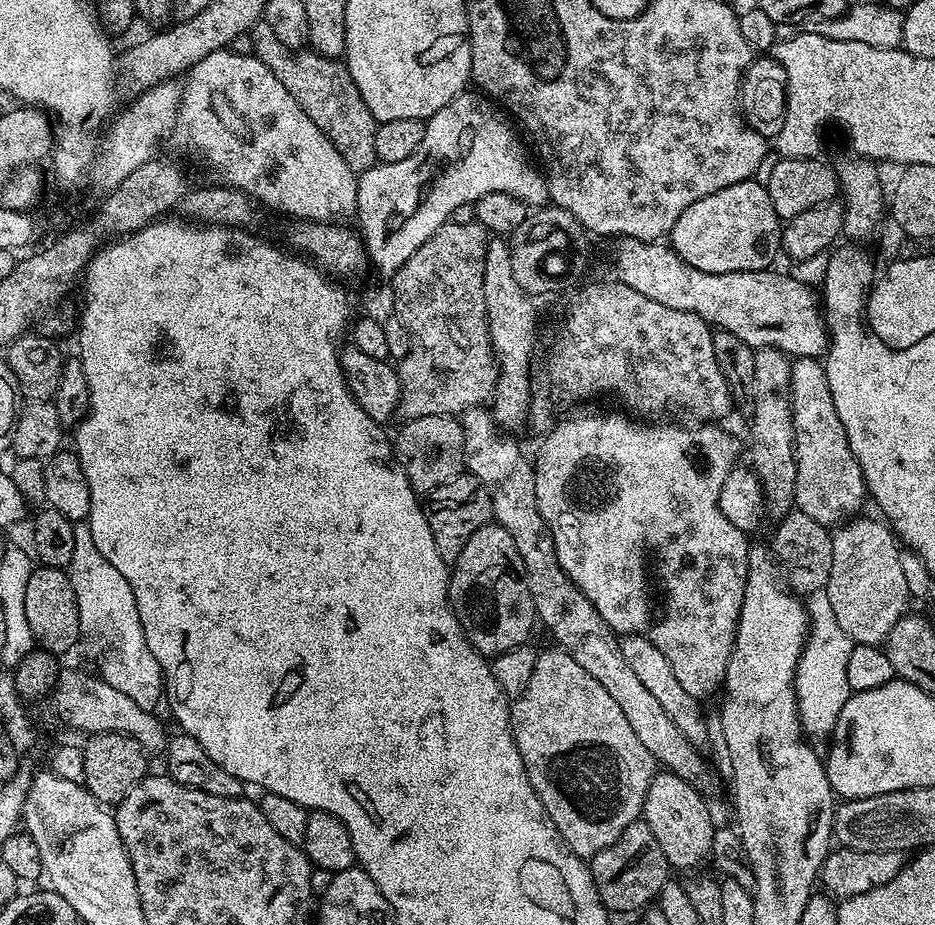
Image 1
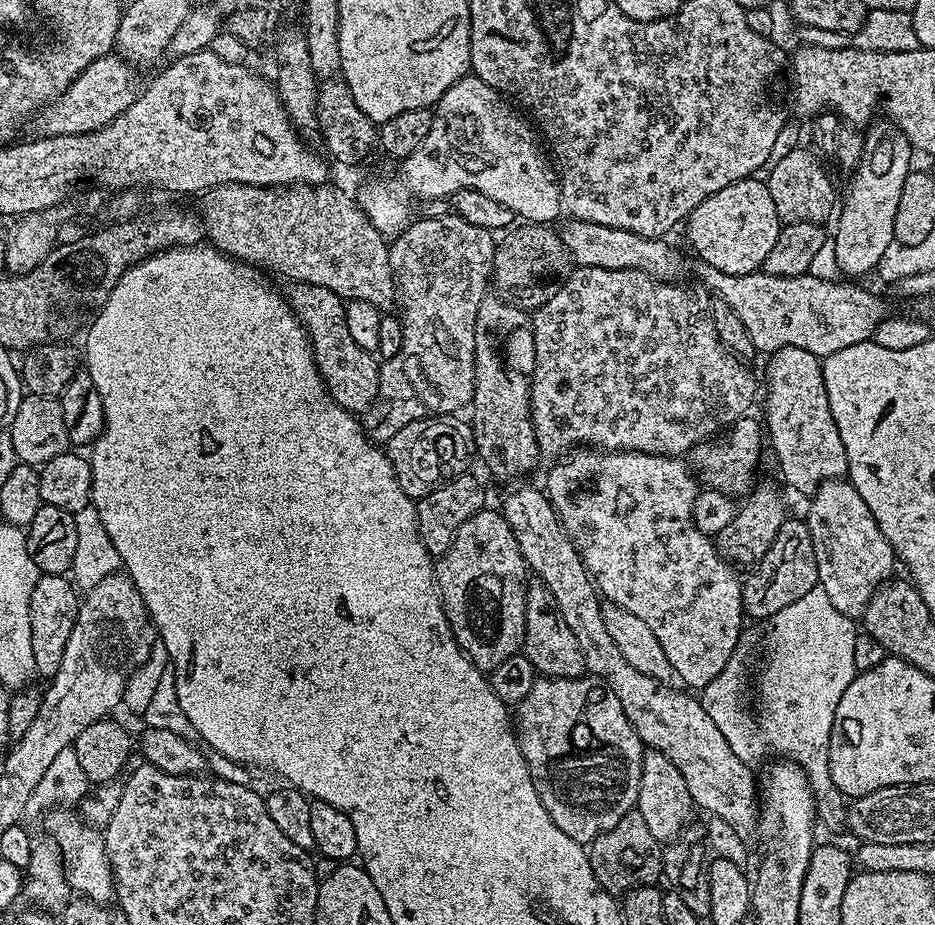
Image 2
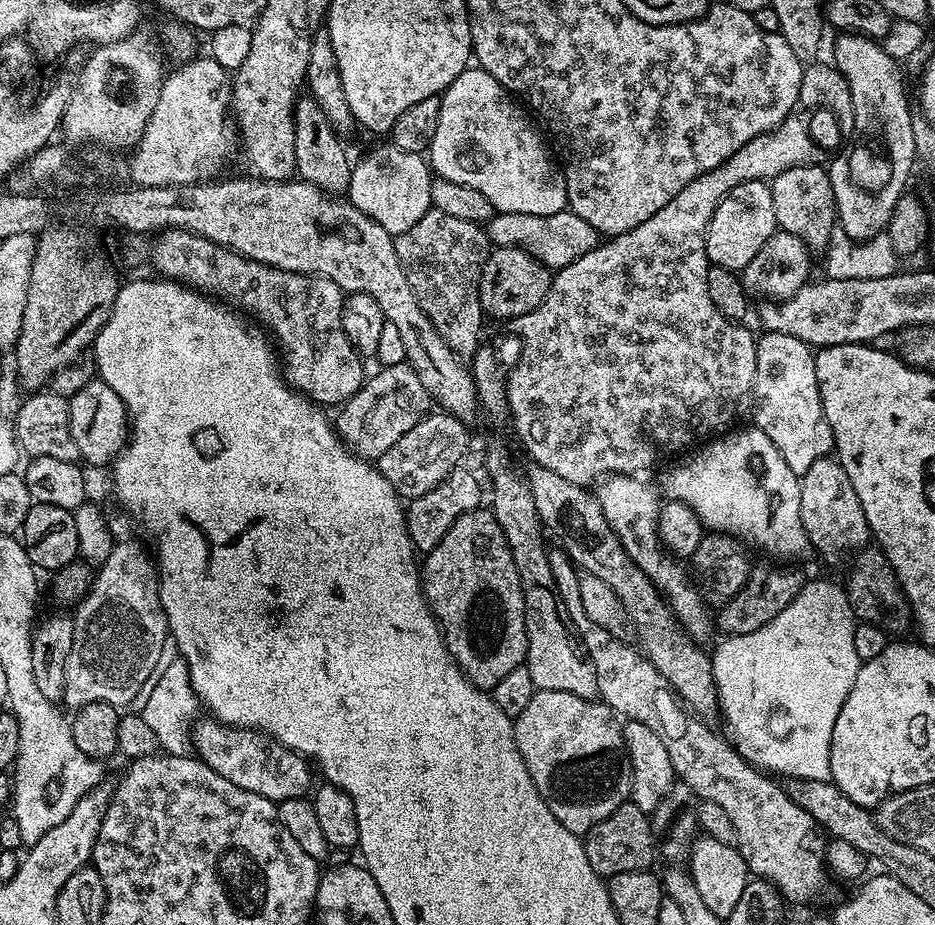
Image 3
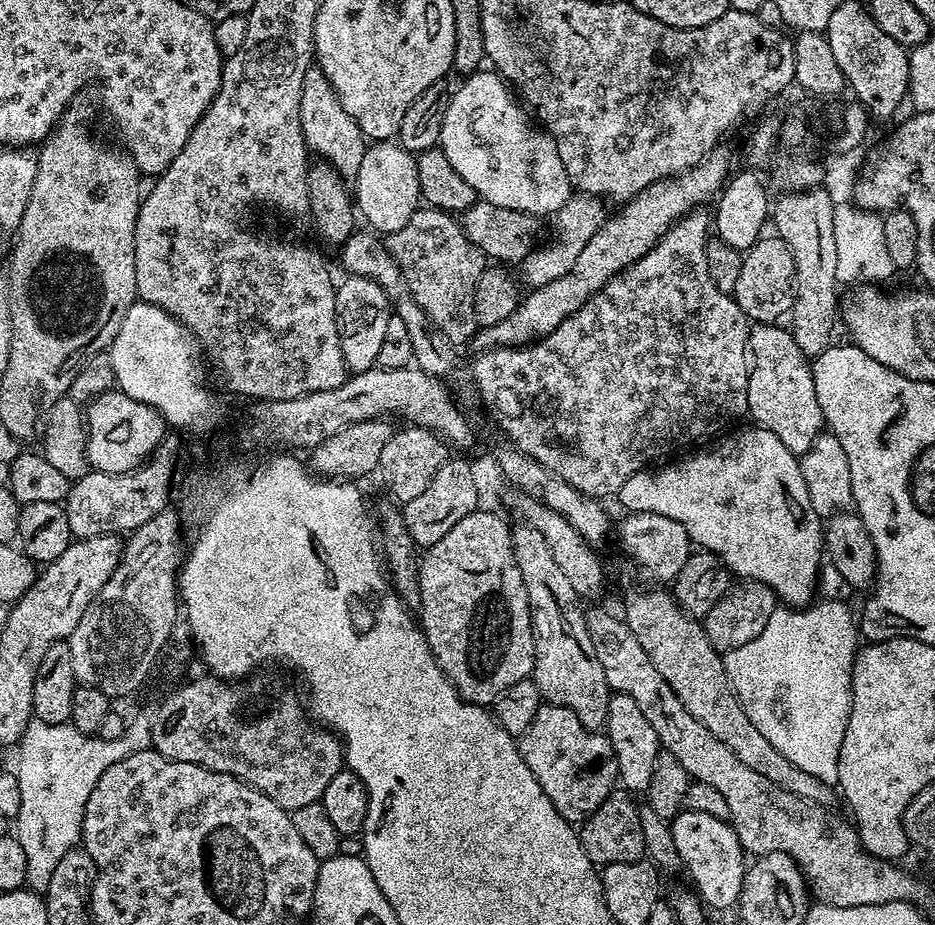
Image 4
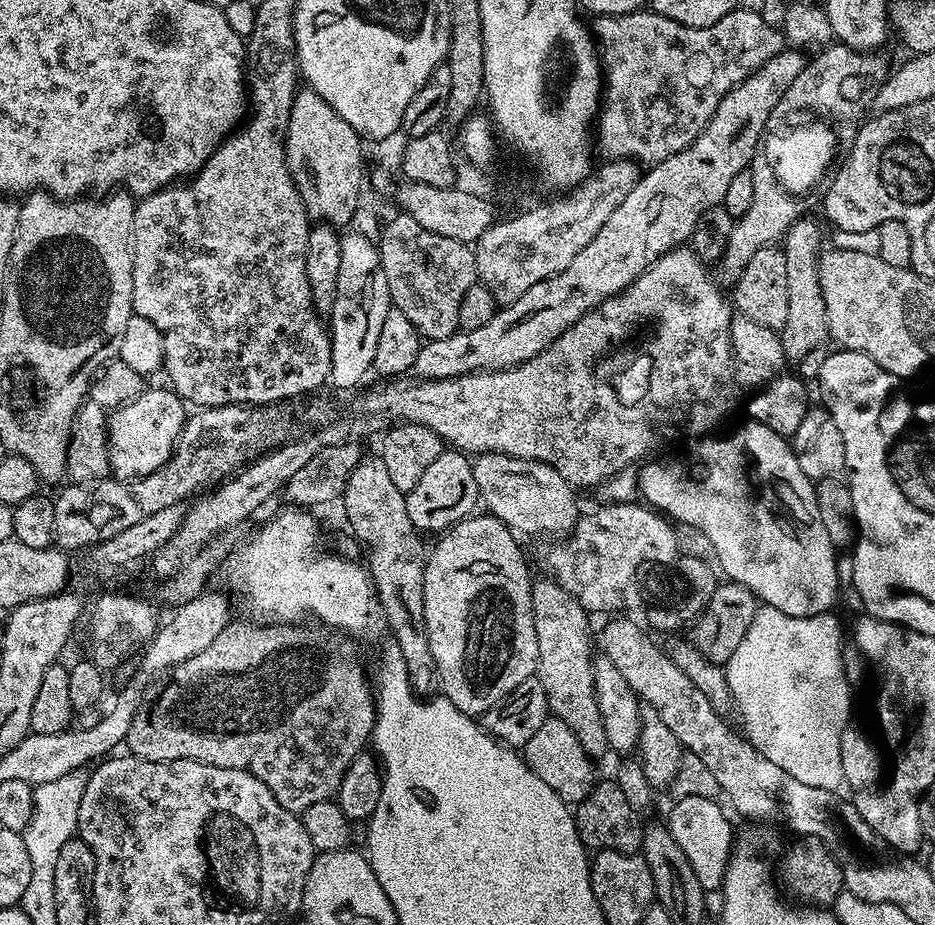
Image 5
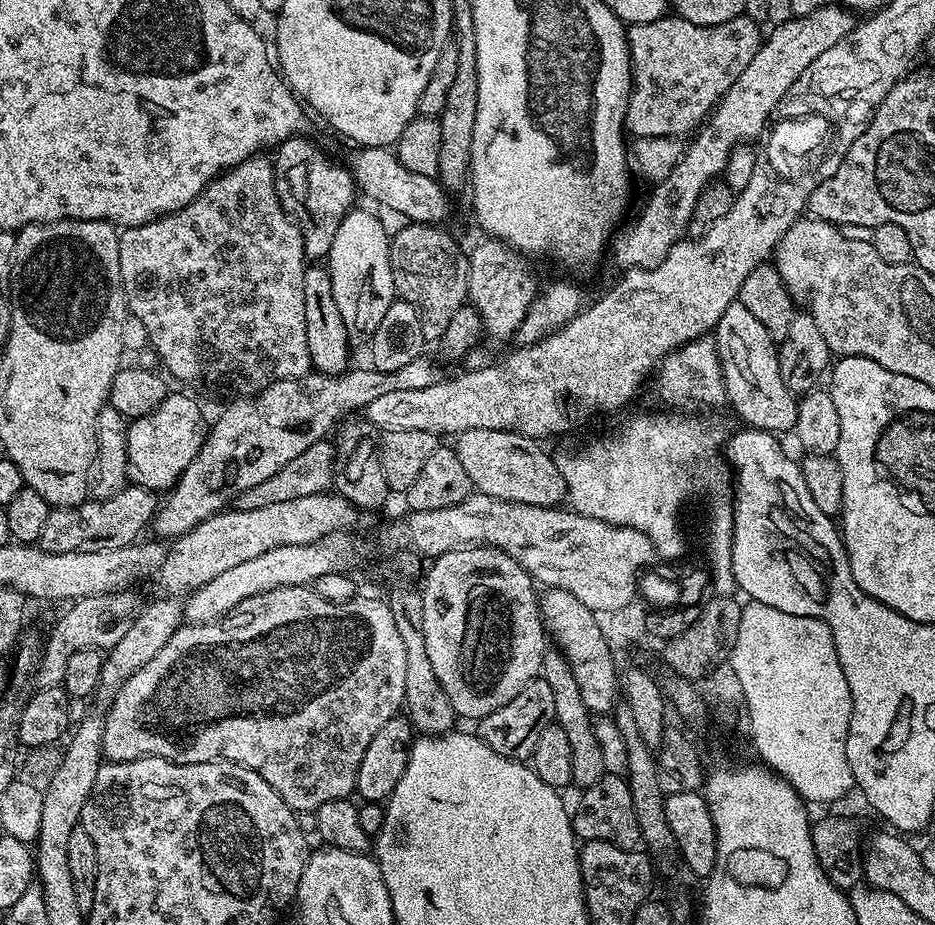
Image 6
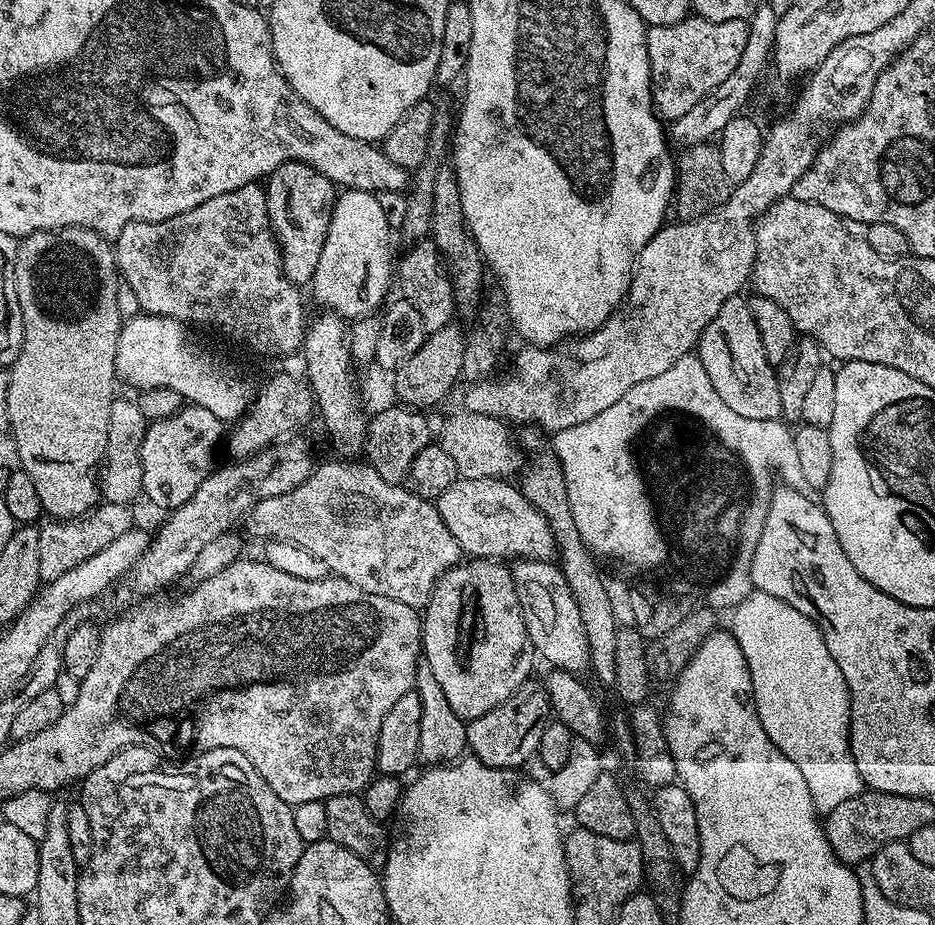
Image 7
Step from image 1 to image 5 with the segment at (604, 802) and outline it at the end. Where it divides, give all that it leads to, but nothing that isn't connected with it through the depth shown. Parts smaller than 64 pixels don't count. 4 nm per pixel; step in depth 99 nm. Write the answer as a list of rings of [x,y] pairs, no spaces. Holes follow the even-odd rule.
[[[550,718],[546,722],[542,722],[542,726],[534,734],[534,738],[530,738],[530,742],[526,742],[522,749],[524,761],[530,766],[530,770],[534,770],[534,774],[538,774],[538,778],[542,778],[542,782],[546,782],[546,786],[550,786],[550,790],[554,790],[554,794],[558,794],[558,798],[562,798],[565,804],[575,806],[583,802],[587,796],[592,793],[592,787],[598,782],[596,776],[596,768],[593,757],[586,754],[586,750],[582,750],[582,742],[578,742],[578,738],[574,738],[574,730],[570,730],[570,726],[566,726],[566,722]]]

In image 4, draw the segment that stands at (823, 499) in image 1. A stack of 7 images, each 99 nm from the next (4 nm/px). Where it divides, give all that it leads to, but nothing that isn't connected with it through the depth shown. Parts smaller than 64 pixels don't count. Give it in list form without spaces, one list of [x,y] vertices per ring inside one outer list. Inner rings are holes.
[[[753,323],[748,329],[748,410],[755,423],[770,430],[794,453],[805,452],[825,427],[822,406],[818,406],[818,394],[814,394],[814,378],[809,357],[802,354],[798,342],[794,342],[787,327],[775,324]]]

